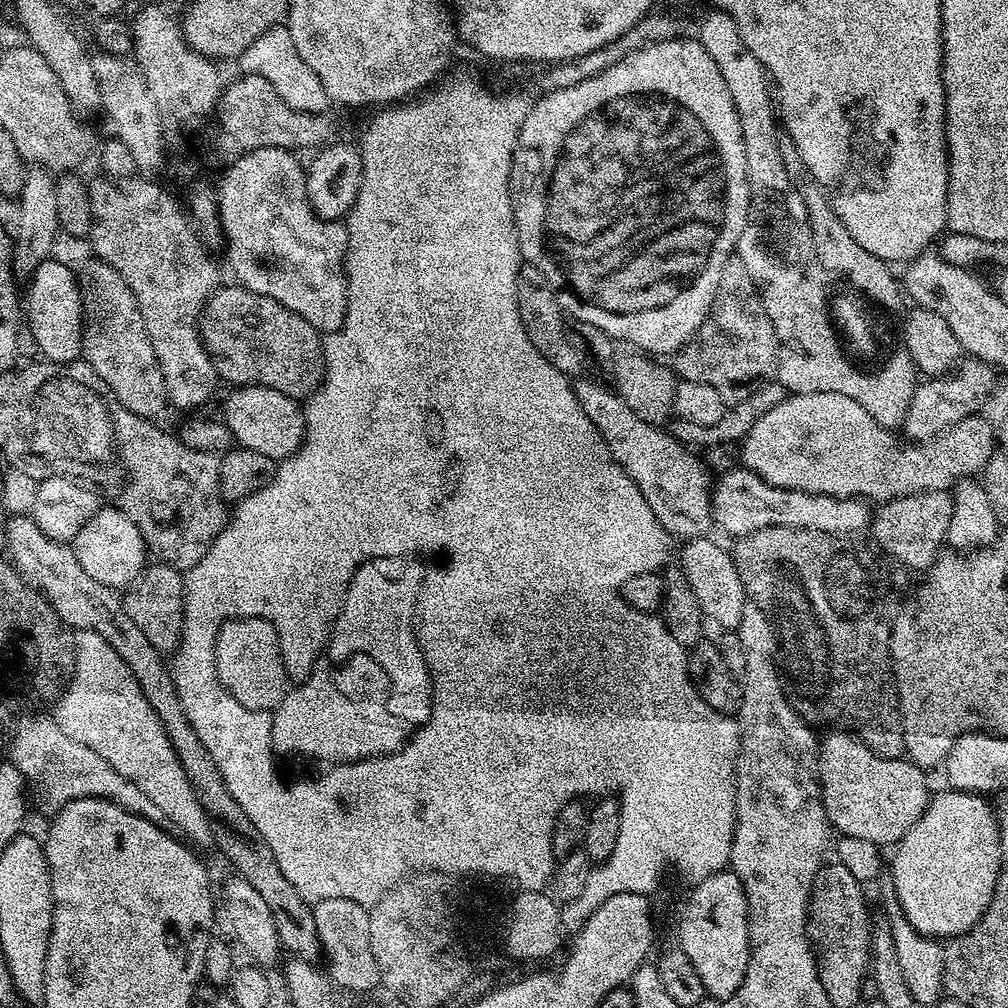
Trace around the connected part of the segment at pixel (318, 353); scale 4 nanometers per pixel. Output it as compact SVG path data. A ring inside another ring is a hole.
M217 287L202 311L202 343L212 361L213 373L219 379L221 376L228 386L273 388L293 398L311 396L322 379L322 340L316 329L273 300L247 292L245 288L227 287Z

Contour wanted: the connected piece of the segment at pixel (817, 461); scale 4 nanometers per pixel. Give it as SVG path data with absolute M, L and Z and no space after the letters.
M802 392L787 395L777 406L757 417L741 439L743 467L764 483L788 491L840 499L861 498L876 504L914 493L947 491L954 482L975 475L994 452L996 432L983 415L967 416L946 426L929 440L912 447L898 446L892 434L864 415L864 408L844 395L829 392Z

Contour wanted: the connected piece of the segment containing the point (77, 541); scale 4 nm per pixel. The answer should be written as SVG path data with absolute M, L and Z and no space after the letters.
M97 511L70 541L71 559L79 566L85 580L96 586L116 586L131 579L140 562L140 552L145 547L135 523L127 515L113 511Z

